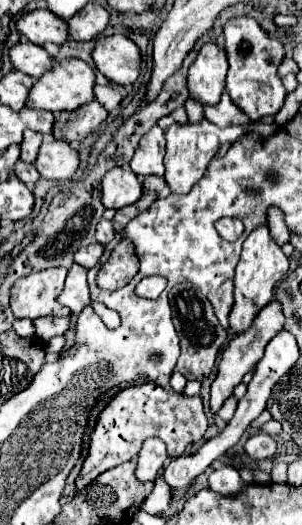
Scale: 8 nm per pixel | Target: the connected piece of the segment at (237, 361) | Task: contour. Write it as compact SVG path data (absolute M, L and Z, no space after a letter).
M271 300L271 302L257 314L253 326L251 326L247 332L235 336L235 338L227 344L227 348L225 348L223 354L221 354L219 368L217 368L217 370L219 370L219 372L217 372L217 380L211 384L211 410L213 410L213 412L217 412L217 410L221 408L221 404L231 396L233 388L243 380L243 376L255 368L255 364L257 364L257 362L261 360L261 356L263 356L265 344L267 344L277 332L283 330L283 324L285 324L283 306L281 306L277 300Z

